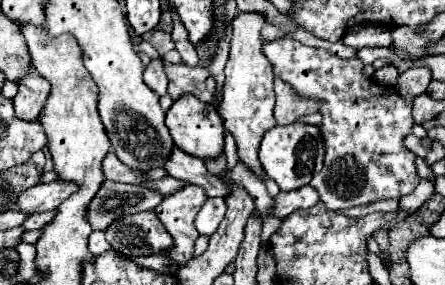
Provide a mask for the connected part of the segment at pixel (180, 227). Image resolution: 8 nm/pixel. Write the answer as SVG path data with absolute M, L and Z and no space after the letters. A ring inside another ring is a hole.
M187 184L179 192L163 198L163 202L155 208L155 214L175 240L173 254L175 264L179 266L185 266L193 258L193 246L199 238L197 228L193 228L193 220L207 198L209 196L201 186Z

